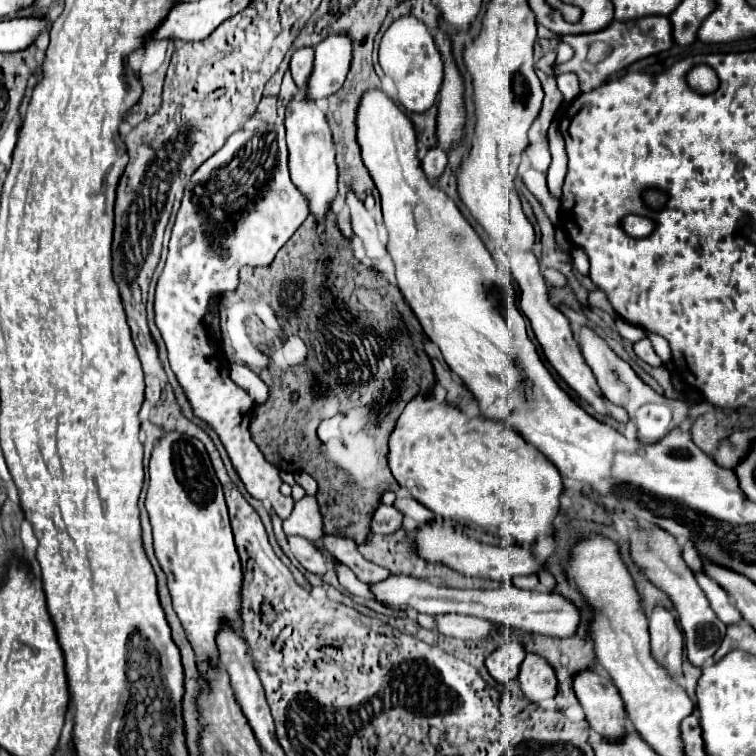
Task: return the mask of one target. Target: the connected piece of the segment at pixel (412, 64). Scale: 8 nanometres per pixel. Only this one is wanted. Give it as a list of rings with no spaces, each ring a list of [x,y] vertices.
[[[416,17],[396,19],[384,33],[380,43],[380,67],[398,87],[398,103],[410,113],[424,113],[434,105],[442,85],[442,55],[434,45],[432,33]]]

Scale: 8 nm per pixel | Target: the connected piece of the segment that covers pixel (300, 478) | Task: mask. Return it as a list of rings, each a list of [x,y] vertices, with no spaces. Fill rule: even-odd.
[[[296,473],[294,479],[296,479],[298,485],[302,485],[302,487],[306,489],[308,495],[316,495],[316,487],[318,487],[318,485],[316,485],[316,481],[314,481],[308,473]]]

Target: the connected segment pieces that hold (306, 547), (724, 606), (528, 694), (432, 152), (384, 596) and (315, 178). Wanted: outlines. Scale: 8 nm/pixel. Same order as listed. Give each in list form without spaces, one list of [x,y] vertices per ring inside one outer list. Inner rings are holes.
[[[288,537],[288,543],[290,543],[292,555],[298,559],[298,563],[304,569],[308,569],[310,573],[314,573],[318,577],[324,577],[328,567],[326,567],[322,553],[316,551],[316,545],[312,541],[308,541],[304,537]]]
[[[696,573],[696,581],[698,585],[702,587],[702,591],[706,593],[708,601],[710,601],[710,607],[714,609],[714,613],[718,615],[718,619],[724,623],[724,625],[734,625],[734,623],[740,623],[742,617],[738,613],[738,609],[732,605],[728,593],[716,583],[712,581],[708,575],[704,573]]]
[[[532,653],[522,661],[518,681],[528,703],[546,703],[556,695],[556,677],[552,667]]]
[[[442,147],[428,149],[428,153],[422,159],[422,169],[428,175],[428,179],[440,177],[444,167],[446,167],[446,153],[444,153],[444,149]]]
[[[390,575],[388,581],[382,581],[380,585],[370,585],[370,589],[378,601],[388,603],[392,609],[416,609],[418,613],[428,615],[472,615],[488,619],[492,623],[502,623],[520,631],[540,633],[548,637],[574,637],[582,621],[582,611],[566,597],[544,591],[522,591],[514,585],[504,585],[500,589],[452,589],[434,587],[428,581],[416,577]]]
[[[294,97],[286,105],[286,143],[290,151],[290,177],[296,187],[308,197],[310,211],[318,221],[318,231],[322,229],[324,213],[330,209],[330,203],[336,195],[338,167],[334,161],[334,143],[332,131],[328,127],[326,115],[316,107],[316,103],[308,97]]]

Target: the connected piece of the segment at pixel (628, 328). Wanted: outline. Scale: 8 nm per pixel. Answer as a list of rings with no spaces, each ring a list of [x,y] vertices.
[[[622,319],[622,335],[624,335],[628,341],[632,341],[632,343],[640,341],[642,337],[646,337],[646,335],[644,335],[644,329],[642,329],[640,325],[632,325],[632,323],[626,323],[624,319]]]

